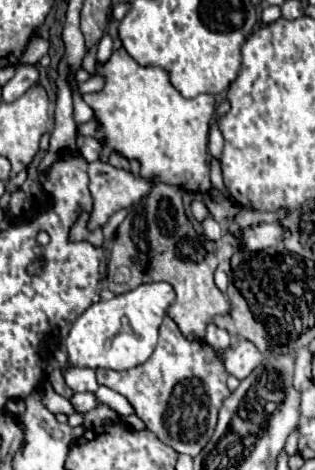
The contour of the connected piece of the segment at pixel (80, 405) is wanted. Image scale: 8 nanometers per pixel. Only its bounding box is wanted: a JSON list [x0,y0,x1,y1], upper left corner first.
[71,393,97,415]

